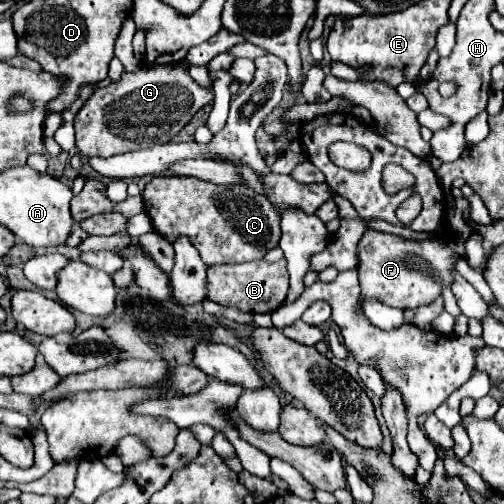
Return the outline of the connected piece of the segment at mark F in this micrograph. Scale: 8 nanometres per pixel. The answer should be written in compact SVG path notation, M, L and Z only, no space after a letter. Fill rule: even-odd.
M368 229L358 245L358 277L362 295L372 295L396 309L416 309L420 305L430 305L442 295L444 287L452 285L456 255L458 253L438 239L416 241ZM414 267L426 267L426 271L418 271Z

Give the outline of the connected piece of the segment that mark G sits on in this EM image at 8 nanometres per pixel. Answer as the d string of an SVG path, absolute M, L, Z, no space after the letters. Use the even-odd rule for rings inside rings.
M180 65L172 67L142 67L136 73L122 73L122 77L116 83L110 83L108 87L102 87L100 91L94 91L94 95L84 103L84 107L74 117L74 129L76 129L76 147L86 157L112 157L118 153L148 149L152 145L164 145L170 143L180 129L194 117L198 109L212 103L214 95L212 89L202 89L198 83L188 75L188 71Z

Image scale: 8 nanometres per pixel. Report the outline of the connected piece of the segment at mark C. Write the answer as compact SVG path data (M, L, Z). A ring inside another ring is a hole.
M162 175L148 181L142 199L154 231L170 243L182 235L188 237L208 267L258 261L266 249L276 247L280 213L264 199L264 195L248 191L246 187L216 185L188 175Z

